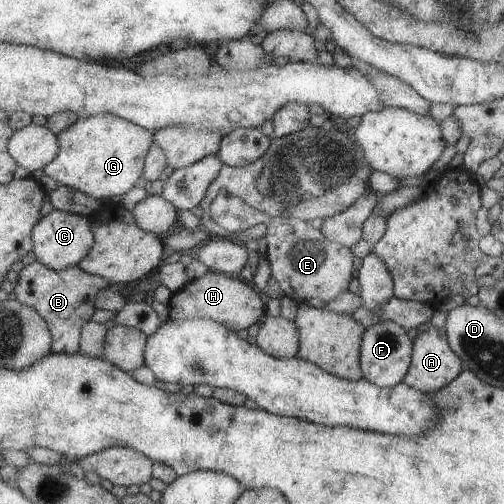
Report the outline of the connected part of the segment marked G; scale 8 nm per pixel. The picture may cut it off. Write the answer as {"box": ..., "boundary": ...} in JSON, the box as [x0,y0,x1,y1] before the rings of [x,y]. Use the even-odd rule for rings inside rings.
{"box":[42,113,154,199],"boundary":[[[111,113],[78,118],[56,136],[59,150],[42,172],[96,199],[125,194],[141,179],[144,158],[154,142],[152,133]]]}

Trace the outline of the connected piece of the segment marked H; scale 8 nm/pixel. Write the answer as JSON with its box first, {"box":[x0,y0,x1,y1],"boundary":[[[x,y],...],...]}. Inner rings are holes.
{"box":[167,271,265,331],"boundary":[[[209,271],[195,280],[187,281],[181,290],[172,293],[167,304],[168,318],[174,321],[209,319],[225,325],[230,331],[238,331],[259,323],[265,314],[264,301],[263,295],[251,282]]]}

